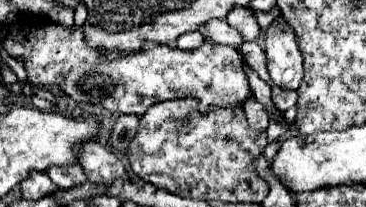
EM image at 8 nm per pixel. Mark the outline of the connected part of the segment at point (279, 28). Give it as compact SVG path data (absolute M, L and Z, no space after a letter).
M282 17L266 29L266 57L272 81L282 89L298 89L302 81L302 55L294 29Z

